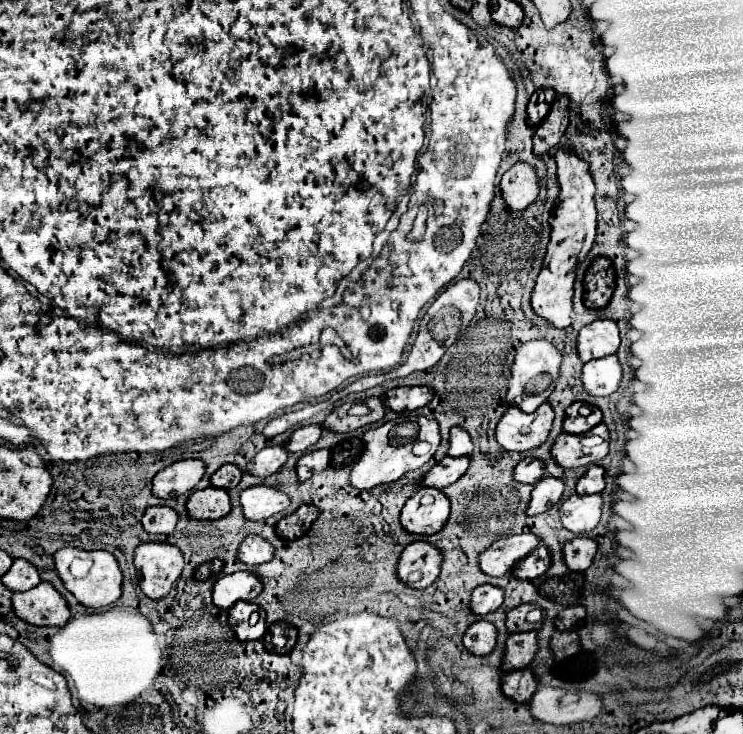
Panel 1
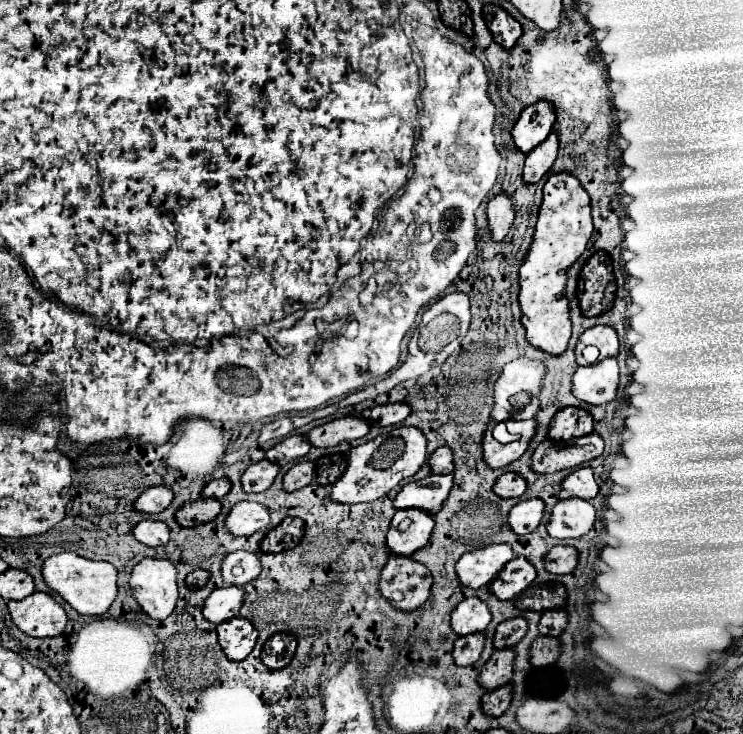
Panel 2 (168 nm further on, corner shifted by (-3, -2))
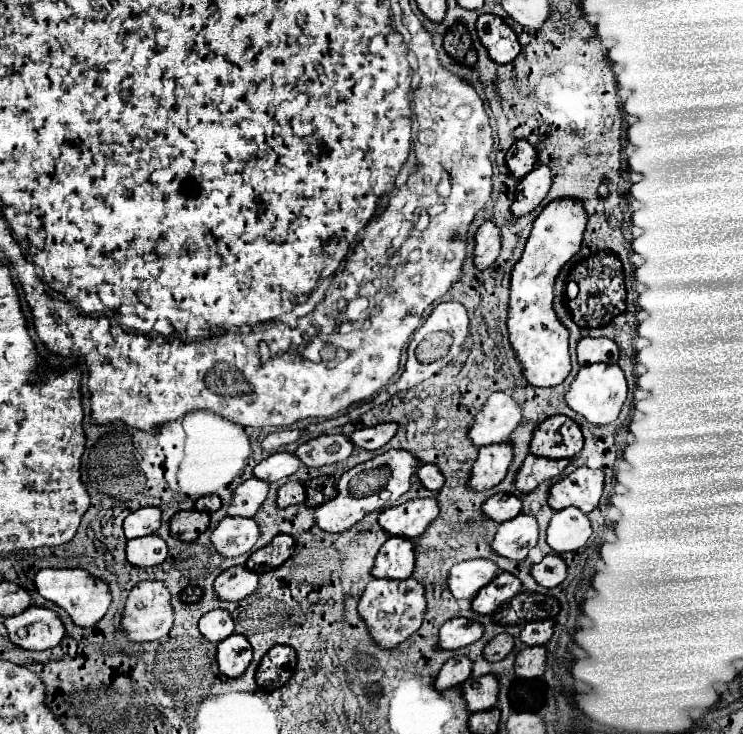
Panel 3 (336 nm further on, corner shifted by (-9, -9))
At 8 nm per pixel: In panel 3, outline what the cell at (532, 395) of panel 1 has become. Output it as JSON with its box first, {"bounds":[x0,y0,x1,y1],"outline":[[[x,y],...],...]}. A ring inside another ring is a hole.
{"bounds":[469,393,523,445],"outline":[[[493,393],[481,413],[477,413],[475,421],[469,427],[469,439],[477,445],[491,445],[497,441],[507,441],[509,435],[521,425],[523,409],[521,405],[507,393]]]}

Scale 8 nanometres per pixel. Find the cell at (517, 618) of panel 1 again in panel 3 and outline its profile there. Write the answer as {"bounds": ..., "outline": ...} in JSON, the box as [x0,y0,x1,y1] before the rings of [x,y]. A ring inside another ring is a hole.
{"bounds":[485,633,515,661],"outline":[[[501,633],[489,641],[489,647],[485,647],[485,659],[487,661],[501,661],[513,651],[513,645],[515,645],[515,637],[509,633]]]}

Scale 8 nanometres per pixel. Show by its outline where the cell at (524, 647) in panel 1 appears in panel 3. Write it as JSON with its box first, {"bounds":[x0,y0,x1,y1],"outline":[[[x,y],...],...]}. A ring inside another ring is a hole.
{"bounds":[463,673,501,711],"outline":[[[493,673],[463,683],[463,697],[467,701],[469,711],[485,711],[493,707],[499,699],[499,691],[501,691],[501,683],[499,677]]]}

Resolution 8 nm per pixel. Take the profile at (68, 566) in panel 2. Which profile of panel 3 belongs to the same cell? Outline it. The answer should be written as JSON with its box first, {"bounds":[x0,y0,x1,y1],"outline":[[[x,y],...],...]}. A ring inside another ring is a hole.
{"bounds":[35,569,113,627],"outline":[[[41,569],[35,575],[35,587],[41,597],[63,607],[71,615],[73,623],[81,627],[93,627],[107,613],[113,601],[109,585],[99,577],[93,577],[85,569]]]}

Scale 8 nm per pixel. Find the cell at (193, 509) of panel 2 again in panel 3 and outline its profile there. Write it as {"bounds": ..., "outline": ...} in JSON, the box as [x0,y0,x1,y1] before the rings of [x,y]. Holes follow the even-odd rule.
{"bounds":[171,511,209,541],"outline":[[[179,511],[171,519],[171,535],[179,541],[195,541],[209,527],[209,513]]]}

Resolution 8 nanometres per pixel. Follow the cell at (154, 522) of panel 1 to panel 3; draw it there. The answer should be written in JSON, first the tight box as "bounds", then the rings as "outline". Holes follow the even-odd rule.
{"bounds":[127,535,167,567],"outline":[[[145,535],[127,541],[127,561],[137,567],[153,567],[167,557],[167,543],[159,535]]]}

